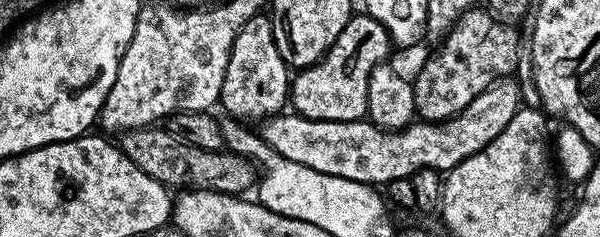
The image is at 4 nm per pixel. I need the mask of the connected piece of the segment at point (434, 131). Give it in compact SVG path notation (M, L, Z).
M511 78L501 79L498 83L493 83L466 109L462 109L452 119L445 119L443 123L429 123L427 121L413 121L401 131L384 131L381 127L375 127L369 123L367 118L355 119L354 121L318 121L317 119L307 119L295 113L281 113L272 116L271 119L263 120L258 134L261 139L270 145L286 161L294 161L298 165L306 165L310 169L318 169L318 173L326 173L334 177L346 177L350 181L358 181L369 185L387 185L399 179L411 179L416 171L428 167L432 171L447 173L460 162L466 161L472 154L486 149L488 145L510 123L517 110L522 107L520 101L520 87L512 83Z

